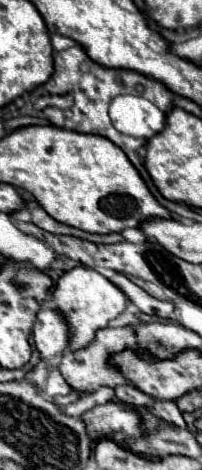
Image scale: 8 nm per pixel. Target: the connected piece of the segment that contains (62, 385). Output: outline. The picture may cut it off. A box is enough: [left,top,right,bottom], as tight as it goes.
[43,371,69,397]

